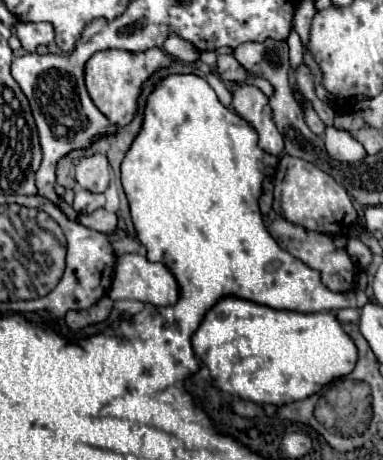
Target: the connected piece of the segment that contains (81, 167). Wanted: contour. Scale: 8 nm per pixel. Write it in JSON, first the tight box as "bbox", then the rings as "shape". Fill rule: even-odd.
{"bbox":[76,155,110,193],"shape":[[[104,155],[86,157],[76,165],[76,181],[90,193],[104,193],[110,185],[108,159]]]}

